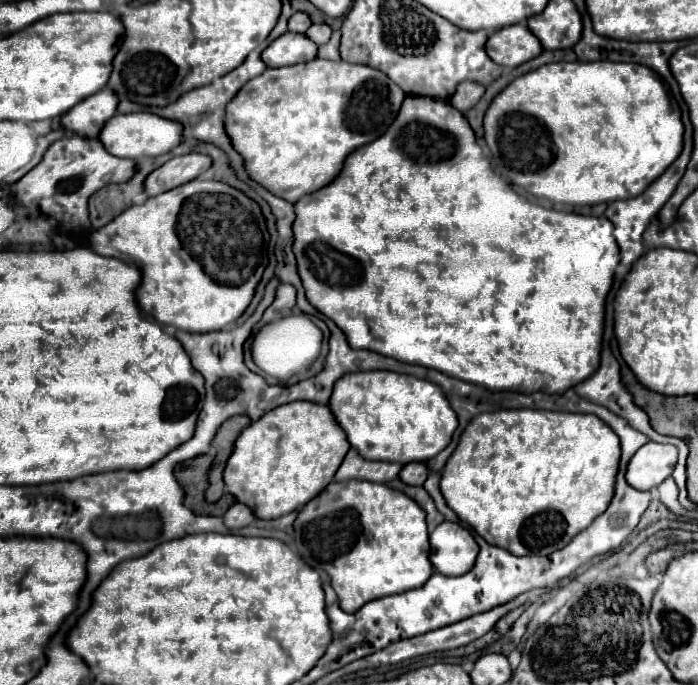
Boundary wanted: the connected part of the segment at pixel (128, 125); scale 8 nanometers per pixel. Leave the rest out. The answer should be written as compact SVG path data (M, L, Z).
M148 111L140 113L128 113L128 115L114 115L100 131L98 137L104 145L104 149L114 157L126 157L126 159L140 159L140 157L158 157L174 149L182 141L182 131L178 131L178 125L174 121L166 121L164 117L158 117Z

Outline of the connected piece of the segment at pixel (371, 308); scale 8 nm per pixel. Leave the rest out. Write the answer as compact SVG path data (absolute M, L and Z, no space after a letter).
M406 97L398 117L390 129L378 137L378 141L362 145L362 149L350 153L342 171L330 185L308 193L294 203L296 219L292 225L292 251L296 255L298 275L310 305L342 329L352 349L376 351L380 355L430 367L446 373L448 377L484 385L488 389L548 389L550 393L562 393L598 369L598 353L604 331L604 301L618 265L618 245L612 235L614 227L604 217L586 217L554 210L554 201L530 195L524 187L510 183L506 175L496 171L490 158L484 157L466 117L448 101L432 97Z

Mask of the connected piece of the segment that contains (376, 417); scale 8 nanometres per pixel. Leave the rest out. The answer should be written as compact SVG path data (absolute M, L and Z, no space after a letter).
M360 371L346 373L334 383L334 391L330 397L330 409L334 413L336 423L348 437L348 443L370 461L390 461L390 463L412 463L412 461L428 461L436 457L452 439L454 429L458 427L458 419L450 403L446 401L440 385L430 383L426 379L418 379L412 375L402 375L394 371Z

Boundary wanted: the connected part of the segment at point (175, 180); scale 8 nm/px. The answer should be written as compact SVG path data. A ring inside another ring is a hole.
M188 153L182 157L174 157L146 177L144 193L148 193L148 197L166 193L182 183L192 181L208 167L210 167L210 157L200 155L200 153Z

